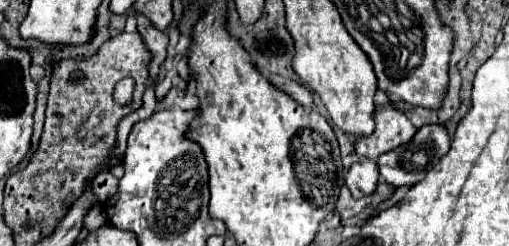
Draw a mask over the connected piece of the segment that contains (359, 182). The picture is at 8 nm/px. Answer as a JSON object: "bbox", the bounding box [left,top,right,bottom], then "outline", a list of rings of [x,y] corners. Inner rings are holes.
{"bbox":[346,159,380,199],"outline":[[[374,159],[356,161],[350,165],[350,169],[346,173],[346,185],[348,185],[352,197],[356,197],[356,199],[376,191],[378,181],[380,181],[380,175],[378,175],[378,167],[376,167]]]}

